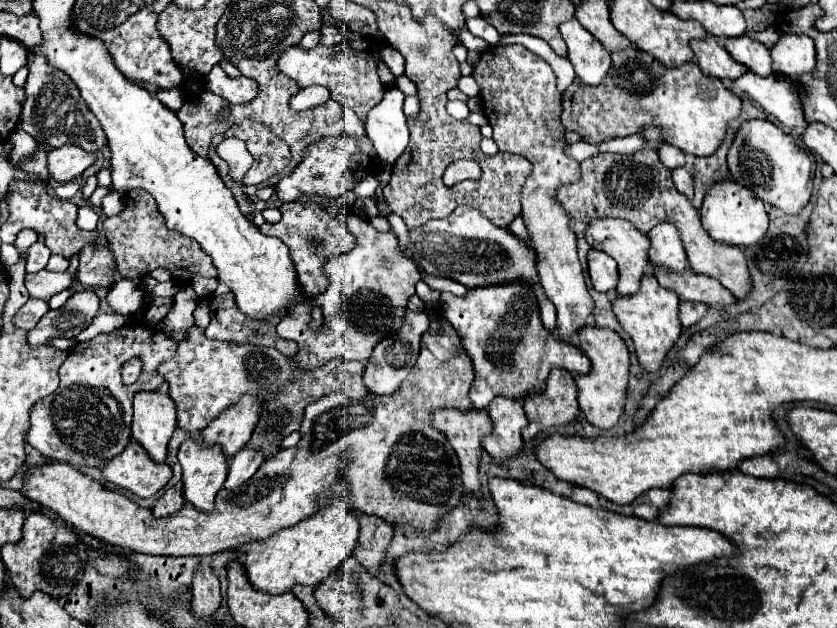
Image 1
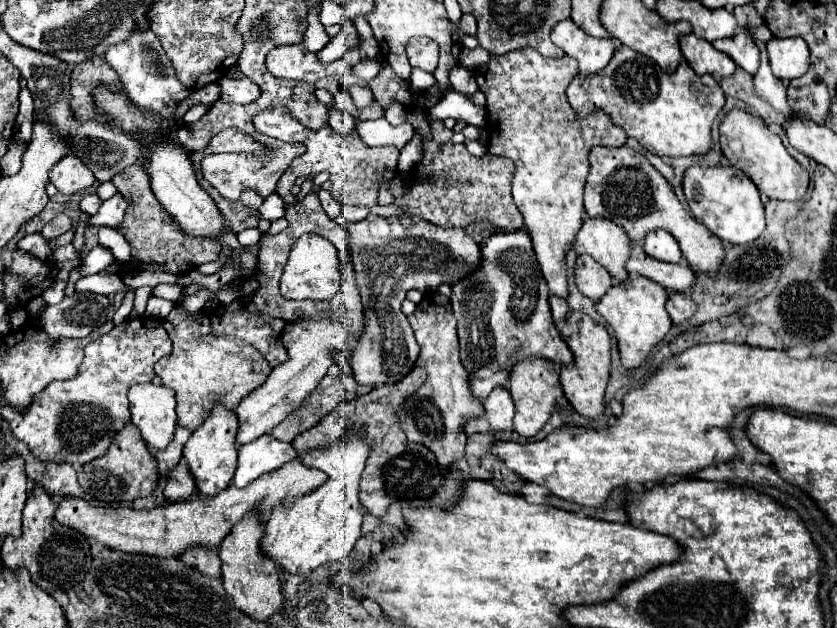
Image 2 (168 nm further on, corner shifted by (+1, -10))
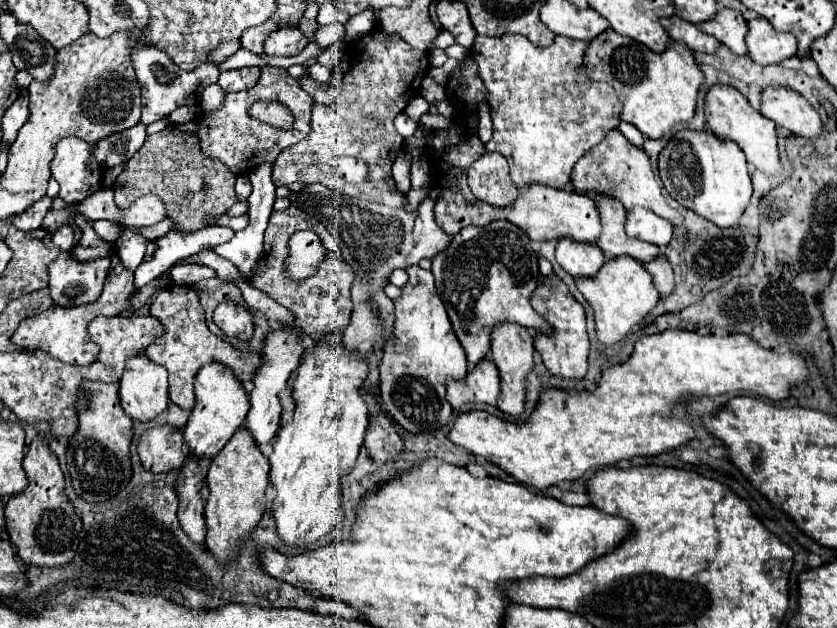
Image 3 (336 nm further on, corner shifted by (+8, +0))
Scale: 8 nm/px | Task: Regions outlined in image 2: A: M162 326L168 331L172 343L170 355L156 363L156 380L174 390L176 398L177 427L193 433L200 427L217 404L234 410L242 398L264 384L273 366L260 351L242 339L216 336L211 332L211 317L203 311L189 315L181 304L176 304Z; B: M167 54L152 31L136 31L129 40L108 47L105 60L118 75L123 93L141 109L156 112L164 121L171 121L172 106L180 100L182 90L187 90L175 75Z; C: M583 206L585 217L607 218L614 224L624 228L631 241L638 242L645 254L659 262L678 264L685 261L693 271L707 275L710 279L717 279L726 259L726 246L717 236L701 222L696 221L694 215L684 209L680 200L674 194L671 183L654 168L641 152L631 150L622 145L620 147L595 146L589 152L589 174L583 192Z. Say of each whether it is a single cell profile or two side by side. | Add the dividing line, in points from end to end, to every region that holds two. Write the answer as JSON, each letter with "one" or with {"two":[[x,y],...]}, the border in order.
{"A":"one","B":"one","C":{"two":[[642,245],[645,236],[650,231],[655,228],[664,229],[677,242],[684,260]]}}

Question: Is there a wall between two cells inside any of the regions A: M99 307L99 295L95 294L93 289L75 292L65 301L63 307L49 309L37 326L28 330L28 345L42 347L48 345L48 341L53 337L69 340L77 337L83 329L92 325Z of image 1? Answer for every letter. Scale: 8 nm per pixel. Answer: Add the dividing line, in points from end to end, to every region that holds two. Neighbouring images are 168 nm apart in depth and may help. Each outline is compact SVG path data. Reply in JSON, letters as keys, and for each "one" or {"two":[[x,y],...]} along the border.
{"A":"one"}

